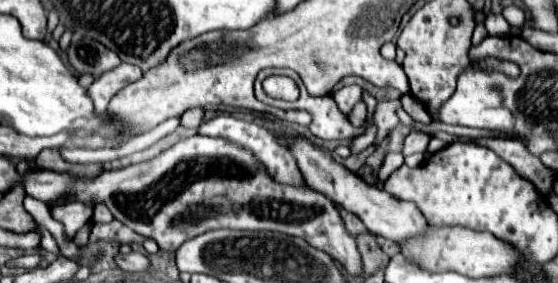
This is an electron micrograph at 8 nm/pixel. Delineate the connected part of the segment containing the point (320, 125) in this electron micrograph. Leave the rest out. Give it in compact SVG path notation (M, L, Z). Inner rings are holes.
M283 70L287 76L291 76L299 88L301 88L301 96L295 100L295 102L283 102L283 100L273 100L271 106L277 106L277 108L299 108L299 110L307 110L311 116L313 116L313 122L309 124L309 130L315 138L321 138L321 140L351 140L359 134L363 134L365 126L363 128L353 128L349 124L349 120L339 112L335 100L331 96L311 96L307 92L307 88L303 86L303 82L299 80L299 76L291 70Z

